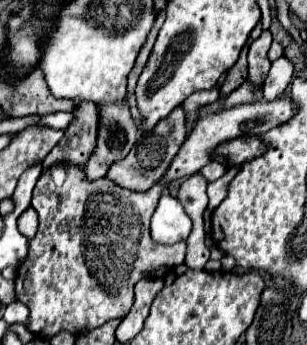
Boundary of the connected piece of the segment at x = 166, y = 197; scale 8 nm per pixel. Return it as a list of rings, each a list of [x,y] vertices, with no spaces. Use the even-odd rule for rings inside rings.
[[[168,191],[162,193],[156,213],[150,221],[150,235],[154,243],[172,245],[188,239],[192,231],[192,219],[184,213],[180,201],[172,197]]]

